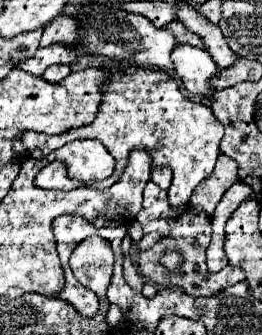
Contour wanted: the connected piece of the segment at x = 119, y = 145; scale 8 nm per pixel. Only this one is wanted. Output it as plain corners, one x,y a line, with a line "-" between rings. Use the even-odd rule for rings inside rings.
115,64
113,68
109,68
109,82
105,82
101,106
91,124
87,124
85,128
63,132
59,136
25,132
23,144
29,156
41,158
57,150
61,144
67,144
79,138
95,138
103,142
103,146
115,158
113,176
89,182
71,180
67,176
65,164
61,160
53,160
45,164
45,168
35,176
35,186
43,190
73,190
81,186
97,189
109,188
121,178
121,172
125,170
125,164
129,160
129,152
133,148
145,148
147,152
151,152
153,166
169,166
173,170
175,188
167,190
169,202
171,206
183,206
189,202
197,184
205,180
209,172
213,172
215,160
219,156
219,142
223,138
223,128
221,124
217,124
217,118
213,116
211,108
185,98
177,82
167,72
139,68
139,66
127,68
123,64

